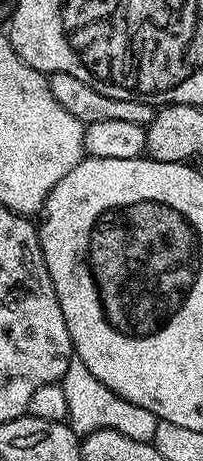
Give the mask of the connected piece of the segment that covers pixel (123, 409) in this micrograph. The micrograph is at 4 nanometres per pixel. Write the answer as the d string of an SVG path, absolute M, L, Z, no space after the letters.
M73 358L61 379L61 387L66 395L67 423L76 435L87 437L97 431L116 431L134 441L153 442L159 419L148 409L142 409L132 402L118 397L94 377L90 369L80 359Z

